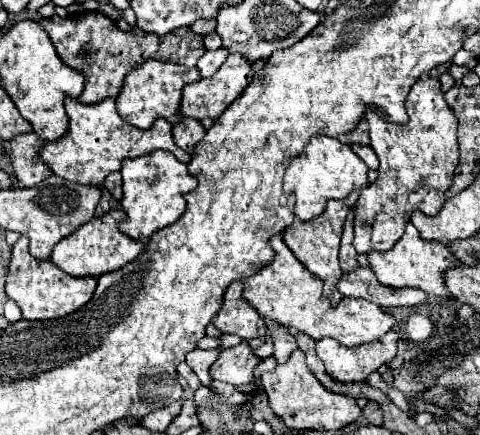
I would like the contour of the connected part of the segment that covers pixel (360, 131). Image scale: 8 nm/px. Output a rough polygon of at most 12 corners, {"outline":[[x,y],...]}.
{"outline":[[358,123],[350,135],[342,135],[346,145],[368,145],[368,123]]}

